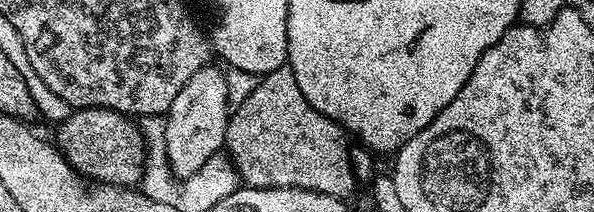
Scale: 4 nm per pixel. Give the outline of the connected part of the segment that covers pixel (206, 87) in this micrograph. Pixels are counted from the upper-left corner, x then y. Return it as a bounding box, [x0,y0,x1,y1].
[166,64,232,180]

